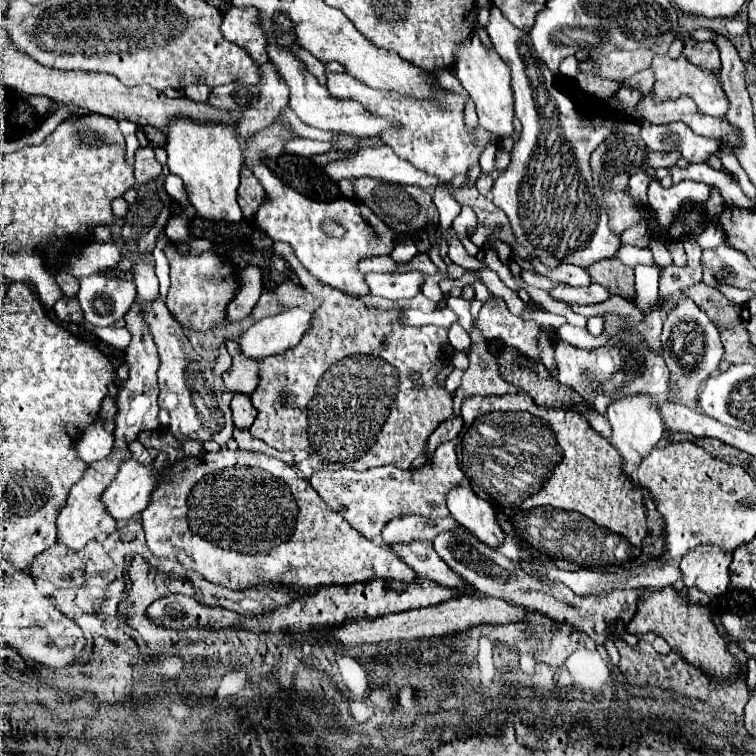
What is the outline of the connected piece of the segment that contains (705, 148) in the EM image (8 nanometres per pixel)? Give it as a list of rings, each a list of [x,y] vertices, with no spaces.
[[[639,117],[637,125],[641,127],[641,139],[651,151],[679,151],[689,163],[703,163],[711,153],[717,153],[719,147],[715,139],[695,135],[683,121],[653,125]]]

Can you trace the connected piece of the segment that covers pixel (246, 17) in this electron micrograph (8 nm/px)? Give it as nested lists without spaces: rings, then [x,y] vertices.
[[[231,7],[223,15],[223,23],[219,29],[227,41],[237,43],[241,49],[245,49],[257,65],[267,63],[267,53],[265,53],[267,37],[255,25],[255,13],[251,13],[251,9]]]

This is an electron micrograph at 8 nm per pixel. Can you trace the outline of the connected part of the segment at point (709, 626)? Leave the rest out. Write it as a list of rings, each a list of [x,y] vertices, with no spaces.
[[[665,587],[663,591],[649,591],[645,589],[643,601],[639,601],[635,617],[627,623],[626,630],[633,635],[643,635],[643,633],[657,633],[661,635],[669,645],[671,651],[681,655],[687,663],[695,665],[697,669],[703,669],[711,681],[719,685],[729,685],[739,679],[741,675],[741,663],[737,657],[733,657],[717,633],[713,621],[711,621],[711,611],[701,605],[689,605],[687,599],[677,597],[673,587]]]

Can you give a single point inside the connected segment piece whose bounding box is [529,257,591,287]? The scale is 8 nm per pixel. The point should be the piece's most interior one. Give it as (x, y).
(571, 274)

